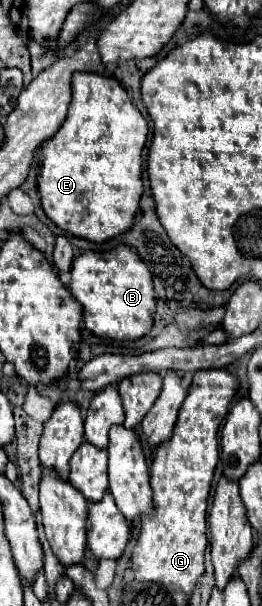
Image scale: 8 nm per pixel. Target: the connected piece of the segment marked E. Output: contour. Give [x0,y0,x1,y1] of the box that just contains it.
[38,73,148,243]

